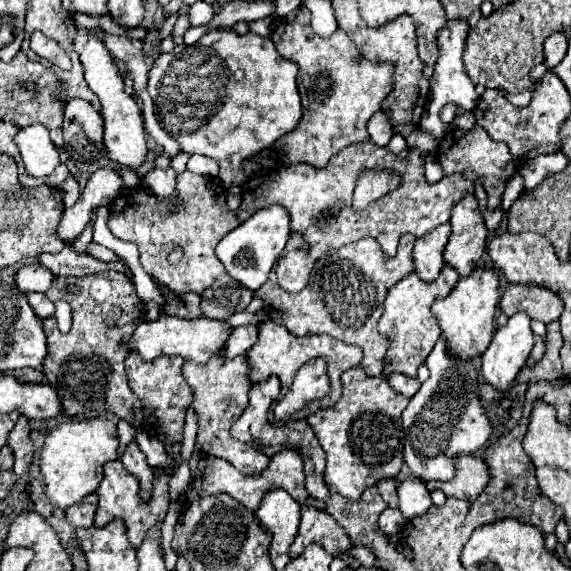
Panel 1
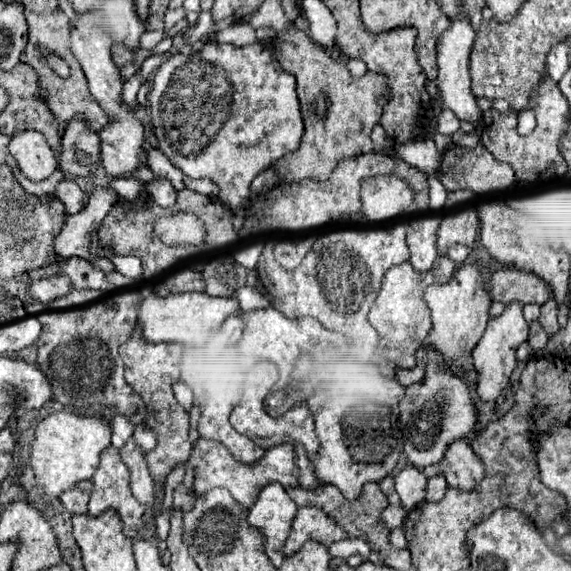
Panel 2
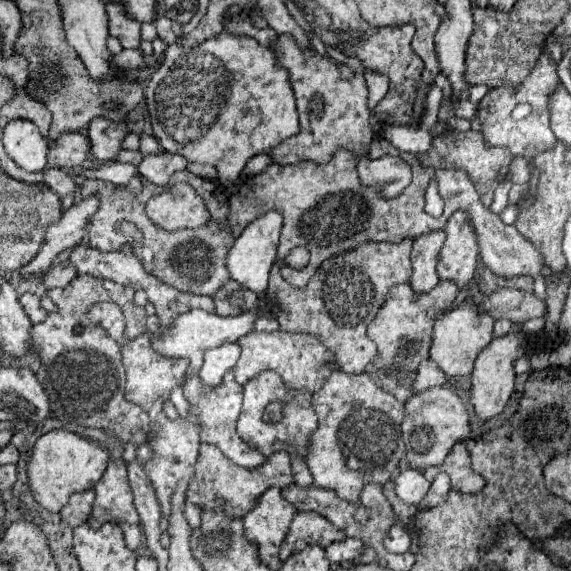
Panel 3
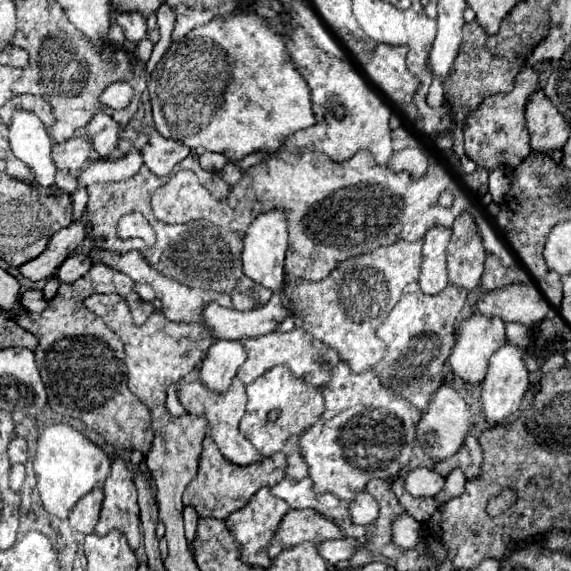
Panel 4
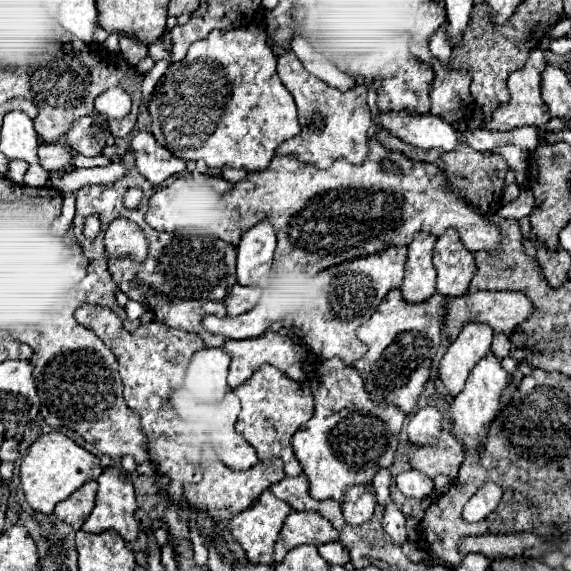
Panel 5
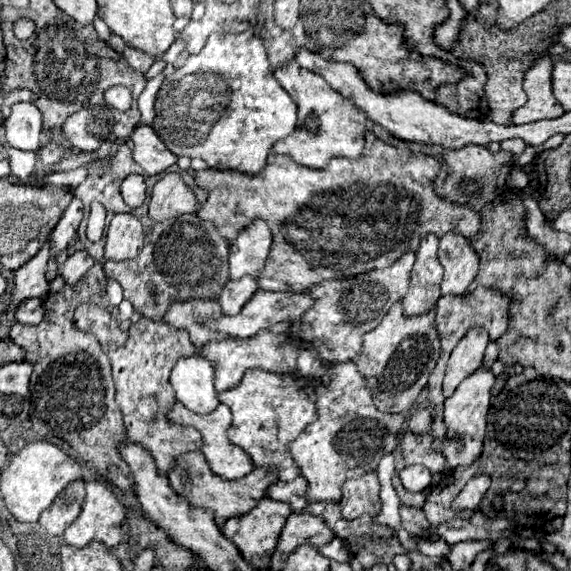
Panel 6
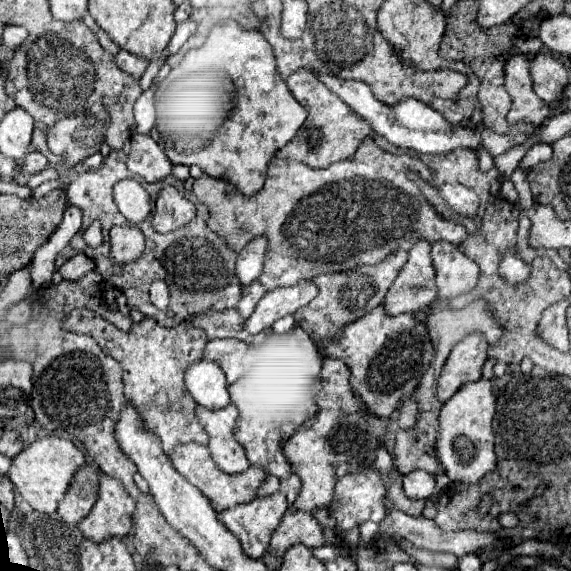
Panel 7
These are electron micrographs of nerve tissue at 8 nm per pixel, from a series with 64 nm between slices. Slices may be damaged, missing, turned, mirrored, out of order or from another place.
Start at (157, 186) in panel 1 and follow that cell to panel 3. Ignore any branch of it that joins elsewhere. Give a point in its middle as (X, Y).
(158, 169)

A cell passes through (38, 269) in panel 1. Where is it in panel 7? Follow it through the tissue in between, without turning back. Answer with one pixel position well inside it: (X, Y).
(78, 266)

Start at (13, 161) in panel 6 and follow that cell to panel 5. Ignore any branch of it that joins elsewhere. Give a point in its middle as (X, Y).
(17, 170)

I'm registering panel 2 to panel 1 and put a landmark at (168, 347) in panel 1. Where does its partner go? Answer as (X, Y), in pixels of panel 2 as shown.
(164, 330)

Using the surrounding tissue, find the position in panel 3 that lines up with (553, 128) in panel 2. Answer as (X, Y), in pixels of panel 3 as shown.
(549, 110)

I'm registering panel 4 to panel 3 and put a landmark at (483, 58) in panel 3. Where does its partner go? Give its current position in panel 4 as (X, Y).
(469, 76)

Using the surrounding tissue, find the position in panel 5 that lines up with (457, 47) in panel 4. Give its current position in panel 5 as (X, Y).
(468, 30)

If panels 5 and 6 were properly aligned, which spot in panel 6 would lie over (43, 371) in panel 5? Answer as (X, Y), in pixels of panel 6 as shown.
(42, 374)

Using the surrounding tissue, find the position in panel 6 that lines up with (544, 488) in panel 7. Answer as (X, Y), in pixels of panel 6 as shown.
(531, 476)

